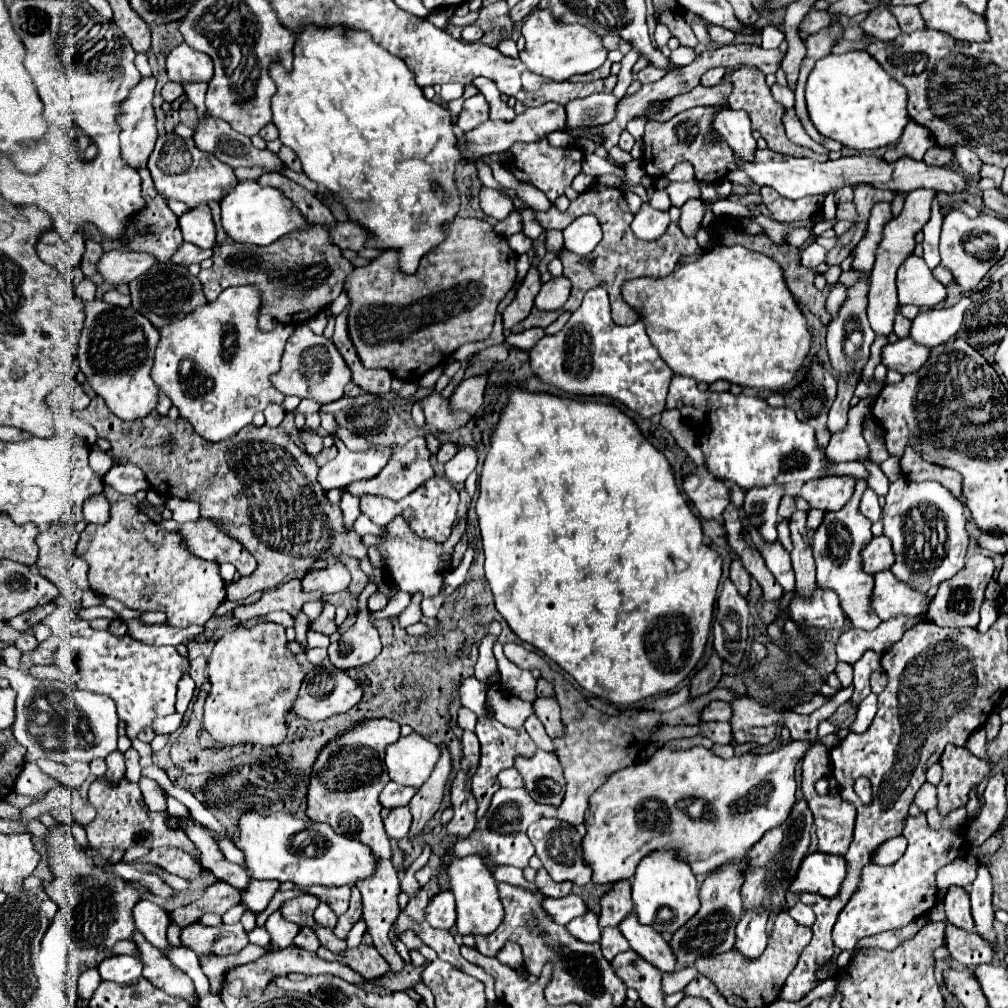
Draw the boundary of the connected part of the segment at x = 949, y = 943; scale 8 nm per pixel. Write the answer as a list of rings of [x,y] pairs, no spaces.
[[[947,924],[945,928],[945,946],[949,948],[949,956],[969,968],[975,968],[979,964],[989,964],[995,956],[995,952],[985,944],[975,932],[965,932],[957,926]]]

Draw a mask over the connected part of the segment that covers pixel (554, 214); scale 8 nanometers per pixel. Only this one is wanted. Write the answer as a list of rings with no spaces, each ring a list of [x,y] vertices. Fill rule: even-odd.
[[[593,184],[593,188],[589,188],[587,192],[579,194],[579,198],[575,198],[569,206],[567,212],[557,212],[557,208],[551,208],[549,212],[537,212],[537,220],[539,224],[546,230],[557,229],[564,230],[575,218],[583,216],[583,214],[595,214],[599,218],[599,224],[603,228],[603,240],[597,244],[597,248],[587,254],[587,256],[579,256],[573,254],[569,250],[561,252],[561,262],[563,262],[563,276],[571,280],[573,288],[571,288],[571,296],[565,302],[565,306],[561,308],[561,312],[575,312],[581,306],[581,300],[585,296],[585,292],[593,286],[603,286],[609,292],[611,298],[611,312],[613,312],[613,322],[619,326],[629,326],[635,324],[639,320],[637,312],[633,312],[633,308],[629,308],[623,298],[621,298],[621,284],[625,284],[627,280],[639,278],[639,276],[667,276],[675,270],[677,262],[681,260],[681,256],[691,256],[699,250],[697,240],[695,238],[685,238],[681,236],[681,230],[677,228],[677,224],[671,224],[667,228],[667,232],[653,240],[653,242],[645,242],[635,238],[635,234],[631,232],[631,220],[633,220],[633,212],[627,206],[625,194],[619,188],[607,188],[603,184]]]

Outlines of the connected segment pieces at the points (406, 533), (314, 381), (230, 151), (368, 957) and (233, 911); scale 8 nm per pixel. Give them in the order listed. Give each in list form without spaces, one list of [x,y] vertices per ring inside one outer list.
[[[397,516],[397,520],[387,524],[387,530],[389,530],[387,536],[364,535],[363,544],[379,548],[379,552],[383,556],[383,568],[389,572],[395,588],[409,592],[409,594],[423,592],[423,596],[437,596],[441,592],[441,584],[443,584],[443,574],[439,572],[439,566],[443,564],[441,556],[445,552],[453,552],[455,544],[459,542],[459,538],[463,534],[453,528],[453,534],[445,544],[433,544],[431,540],[419,540],[419,536],[413,536],[413,530],[409,528],[409,524],[405,524],[405,520],[401,520],[399,516]]]
[[[307,324],[297,326],[295,334],[287,340],[281,360],[281,372],[273,376],[273,386],[285,396],[291,394],[299,398],[313,398],[317,402],[327,404],[343,398],[349,384],[351,384],[349,368],[345,368],[345,362],[341,360],[337,348],[333,348],[333,342],[327,340],[325,336],[313,334]]]
[[[209,112],[203,114],[203,122],[197,122],[193,140],[199,150],[215,154],[215,158],[229,164],[231,168],[261,166],[269,172],[275,172],[275,168],[283,166],[281,160],[273,156],[273,152],[253,148],[251,138],[233,132],[225,120],[213,118]]]
[[[359,944],[357,948],[347,948],[343,954],[333,954],[327,948],[319,948],[317,954],[323,960],[337,960],[349,968],[353,968],[357,974],[361,974],[365,980],[373,980],[383,976],[389,970],[389,964],[385,962],[385,958],[379,956],[379,952],[373,948],[373,944]]]
[[[239,903],[233,908],[231,908],[223,915],[222,917],[223,923],[234,924],[234,923],[240,922],[241,916],[243,915],[245,908],[246,906],[243,903]]]

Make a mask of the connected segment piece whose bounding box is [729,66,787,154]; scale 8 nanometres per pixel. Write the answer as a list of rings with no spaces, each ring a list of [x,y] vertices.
[[[741,66],[741,68],[735,68],[731,72],[731,82],[733,82],[733,90],[729,94],[731,108],[733,110],[745,110],[751,118],[753,130],[761,132],[761,136],[769,144],[769,148],[773,148],[773,144],[775,144],[775,150],[779,150],[779,144],[781,144],[783,146],[781,152],[787,154],[787,136],[785,136],[783,122],[781,122],[781,116],[783,116],[785,108],[783,108],[783,104],[779,104],[771,96],[771,88],[765,82],[765,74],[755,66]]]

